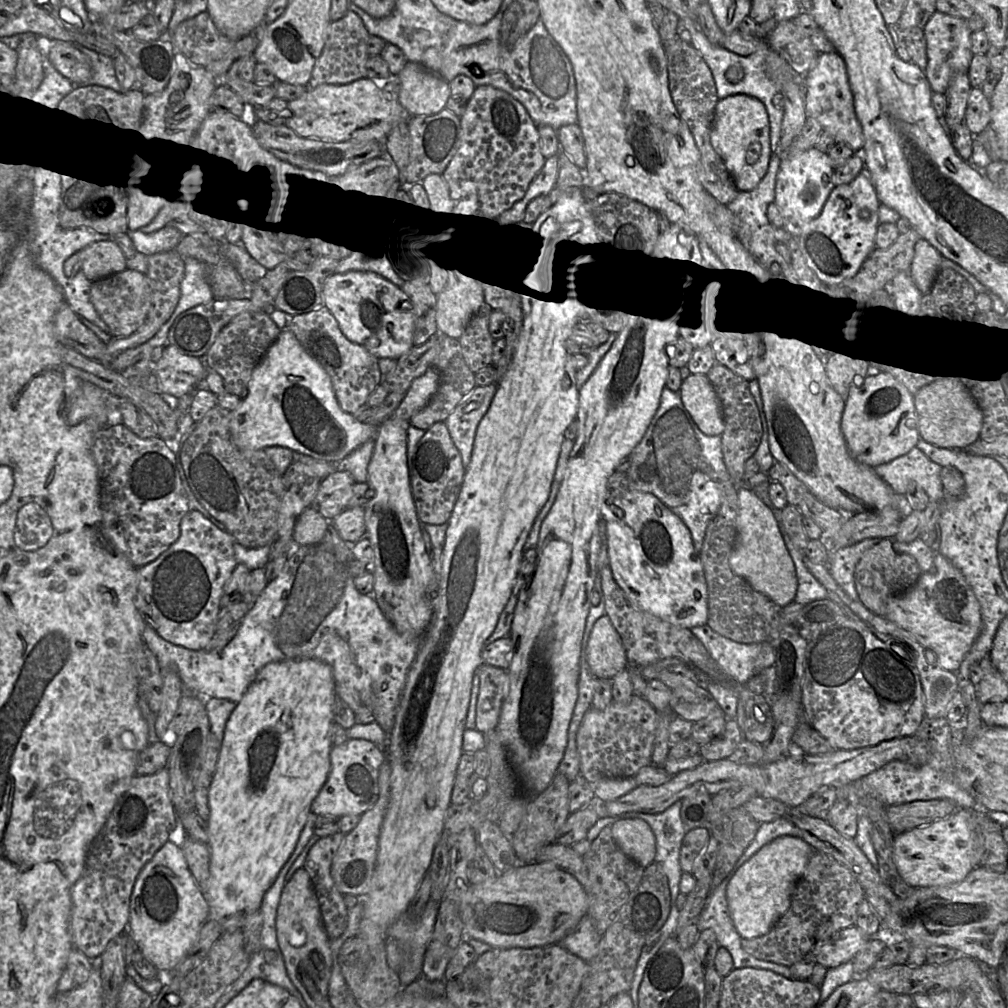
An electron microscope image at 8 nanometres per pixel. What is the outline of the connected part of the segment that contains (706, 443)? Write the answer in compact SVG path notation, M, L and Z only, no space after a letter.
M665 386L658 410L630 457L629 490L653 494L681 518L699 555L706 529L721 506L723 484L731 479L723 459L721 437L702 433L685 408L680 391Z

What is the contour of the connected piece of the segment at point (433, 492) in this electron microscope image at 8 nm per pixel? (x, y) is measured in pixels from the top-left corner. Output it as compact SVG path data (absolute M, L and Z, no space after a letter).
M439 421L428 428L415 447L410 484L418 519L423 525L448 523L461 491L466 468L446 423Z

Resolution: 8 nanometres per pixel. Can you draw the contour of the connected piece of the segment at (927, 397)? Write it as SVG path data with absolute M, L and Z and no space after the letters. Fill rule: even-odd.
M934 377L914 395L913 400L919 438L922 440L940 448L966 450L980 438L982 412L967 386L958 377Z

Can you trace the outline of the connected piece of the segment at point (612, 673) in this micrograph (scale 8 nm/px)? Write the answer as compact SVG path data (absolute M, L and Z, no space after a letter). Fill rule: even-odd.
M607 615L594 624L588 639L587 662L598 679L612 680L620 671L628 668L621 637Z

